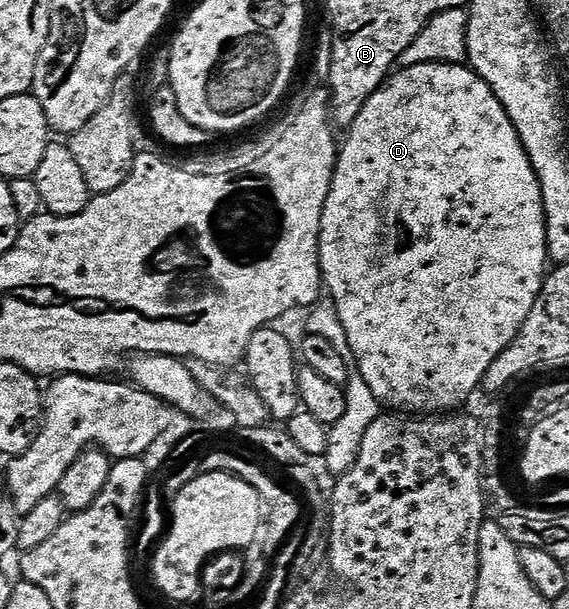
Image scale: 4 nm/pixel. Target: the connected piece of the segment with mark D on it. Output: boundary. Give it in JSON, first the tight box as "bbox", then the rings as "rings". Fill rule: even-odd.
{"bbox":[319,63,549,418],"rings":[[[466,63],[462,64],[418,64],[408,68],[399,68],[378,88],[374,94],[365,102],[361,114],[352,122],[349,131],[346,133],[347,141],[342,141],[339,149],[339,160],[335,163],[333,182],[329,190],[329,198],[325,198],[325,210],[321,214],[321,234],[319,235],[319,265],[323,271],[323,282],[329,299],[335,304],[335,315],[337,323],[343,329],[343,340],[349,349],[350,359],[357,369],[357,375],[373,390],[380,405],[389,407],[399,414],[414,414],[419,418],[431,418],[436,414],[451,414],[459,408],[475,391],[480,391],[485,374],[489,366],[504,352],[513,342],[513,338],[519,335],[525,318],[529,318],[529,310],[533,310],[533,302],[537,302],[539,291],[543,288],[544,279],[549,271],[549,257],[547,255],[547,219],[545,218],[545,206],[541,198],[541,186],[537,182],[537,174],[527,157],[527,149],[521,146],[521,138],[509,118],[509,114],[501,106],[501,102],[493,94],[493,90],[482,78],[477,75],[474,68]]]}

